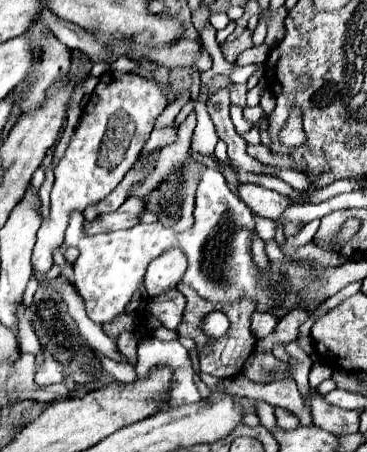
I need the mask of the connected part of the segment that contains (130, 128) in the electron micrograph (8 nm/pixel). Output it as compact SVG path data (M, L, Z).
M111 74L99 78L97 88L87 102L81 122L71 136L71 144L55 168L55 184L51 190L51 208L43 220L35 250L32 253L34 270L47 273L53 266L53 254L63 246L65 230L71 212L83 212L87 206L101 202L113 192L121 178L135 164L141 148L149 140L155 118L163 112L165 98L157 82L149 82L139 74Z

